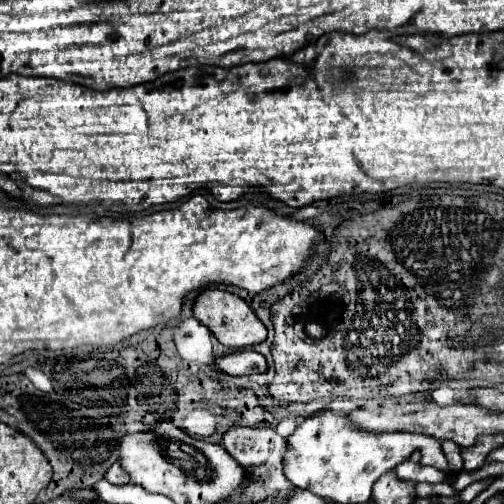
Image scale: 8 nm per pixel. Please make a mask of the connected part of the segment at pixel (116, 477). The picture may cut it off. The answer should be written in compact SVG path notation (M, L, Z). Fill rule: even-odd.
M112 464L108 468L108 472L104 474L104 478L110 482L110 484L126 484L128 482L128 476L124 474L124 470L120 470L120 464Z

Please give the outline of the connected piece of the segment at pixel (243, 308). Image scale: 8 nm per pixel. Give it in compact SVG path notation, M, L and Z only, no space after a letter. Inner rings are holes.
M208 288L204 290L196 302L194 302L194 316L218 338L220 344L230 348L244 348L254 346L266 340L266 326L260 322L256 312L236 294L230 294L226 290Z

